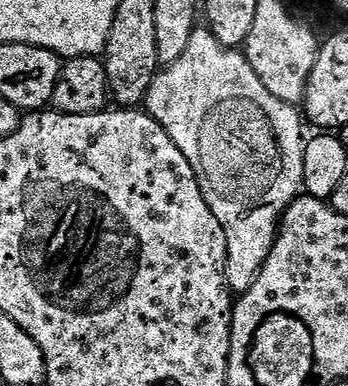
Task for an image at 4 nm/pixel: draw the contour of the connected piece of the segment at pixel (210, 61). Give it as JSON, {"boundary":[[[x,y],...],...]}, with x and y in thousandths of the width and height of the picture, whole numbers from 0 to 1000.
{"boundary":[[[572,67],[557,75],[532,135],[503,161],[477,168],[466,181],[448,184],[440,212],[422,236],[417,280],[434,303],[468,329],[474,347],[486,347],[486,358],[497,358],[509,389],[520,389],[520,399],[532,399],[532,409],[543,409],[543,430],[555,430],[555,451],[578,482],[578,503],[589,513],[601,544],[612,544],[624,575],[635,575],[635,596],[647,596],[647,627],[652,630],[647,710],[652,712],[652,741],[667,759],[695,762],[733,728],[761,668],[773,658],[773,648],[790,632],[790,614],[813,547],[845,523],[851,508],[862,505],[871,487],[876,350],[871,352],[874,313],[865,308],[862,282],[851,272],[825,269],[807,254],[773,244],[773,233],[761,233],[761,212],[750,212],[750,202],[739,202],[727,171],[716,171],[707,142],[695,132],[635,119],[635,109],[624,109],[624,98],[612,98],[612,88],[589,67]]]}

